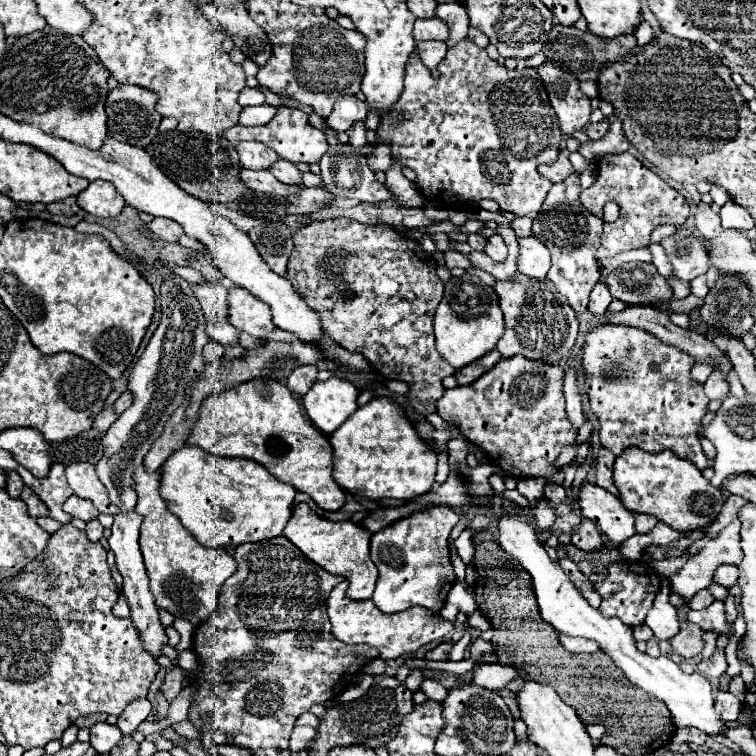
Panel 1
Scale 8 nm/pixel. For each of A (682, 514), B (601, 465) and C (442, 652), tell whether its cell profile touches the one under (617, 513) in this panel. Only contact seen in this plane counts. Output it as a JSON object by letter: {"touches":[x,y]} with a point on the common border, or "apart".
{"A":{"touches":[624,506]},"B":{"touches":[605,488]},"C":"apart"}

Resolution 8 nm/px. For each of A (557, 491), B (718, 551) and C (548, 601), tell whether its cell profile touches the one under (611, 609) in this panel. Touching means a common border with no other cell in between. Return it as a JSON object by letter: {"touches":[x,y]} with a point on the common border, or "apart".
{"A":"apart","B":{"touches":[655,570]},"C":{"touches":[616,617]}}

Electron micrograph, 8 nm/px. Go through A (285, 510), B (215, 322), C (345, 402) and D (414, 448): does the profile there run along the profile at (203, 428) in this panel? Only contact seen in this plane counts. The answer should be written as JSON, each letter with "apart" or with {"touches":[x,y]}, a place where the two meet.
{"A":{"touches":[245,458]},"B":"apart","C":{"touches":[321,431]},"D":{"touches":[333,467]}}

